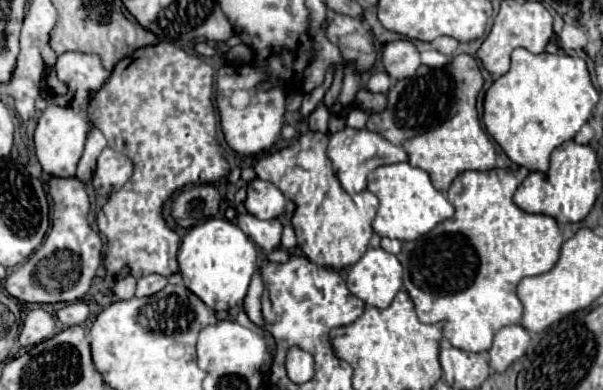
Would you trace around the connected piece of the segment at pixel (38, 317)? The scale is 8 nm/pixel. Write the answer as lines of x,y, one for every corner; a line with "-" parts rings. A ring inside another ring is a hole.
31,309
23,321
19,343
23,347
37,345
55,335
55,317
43,309

